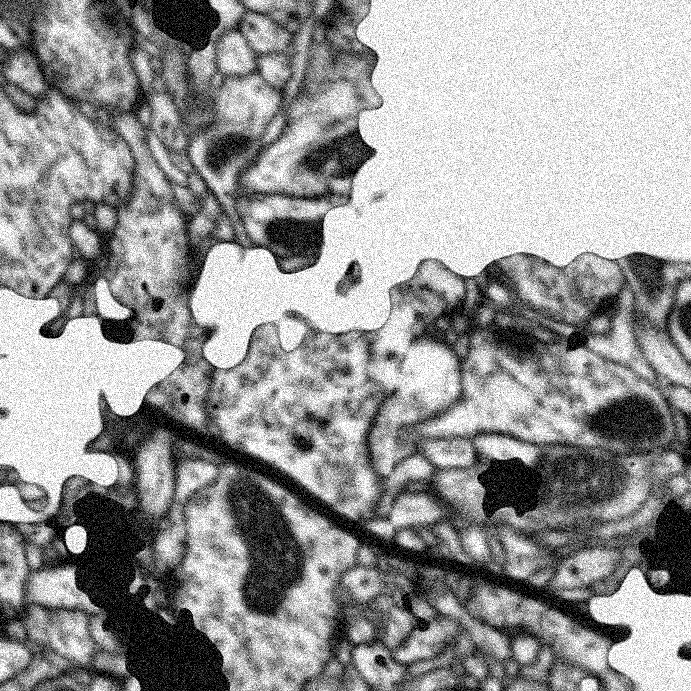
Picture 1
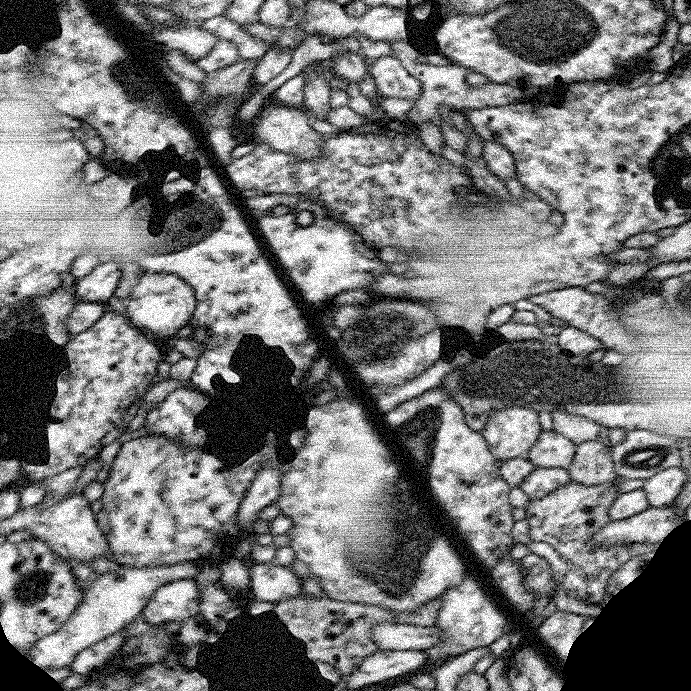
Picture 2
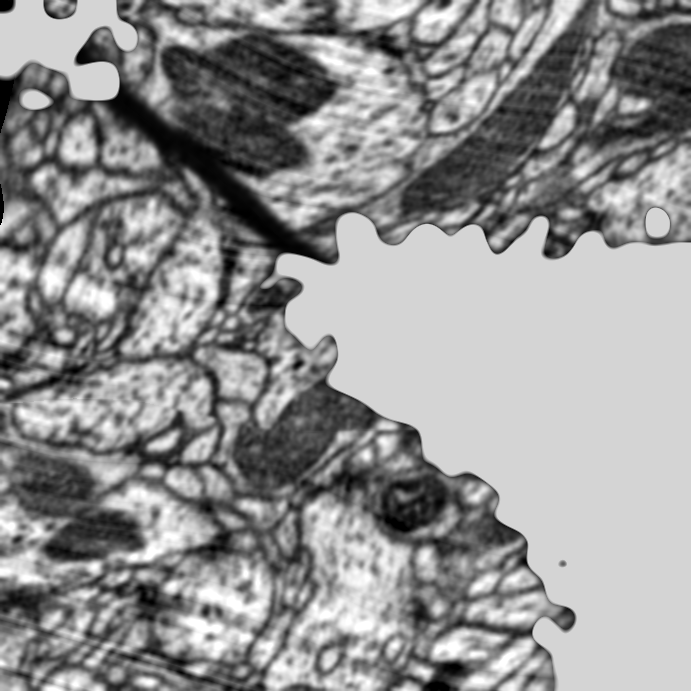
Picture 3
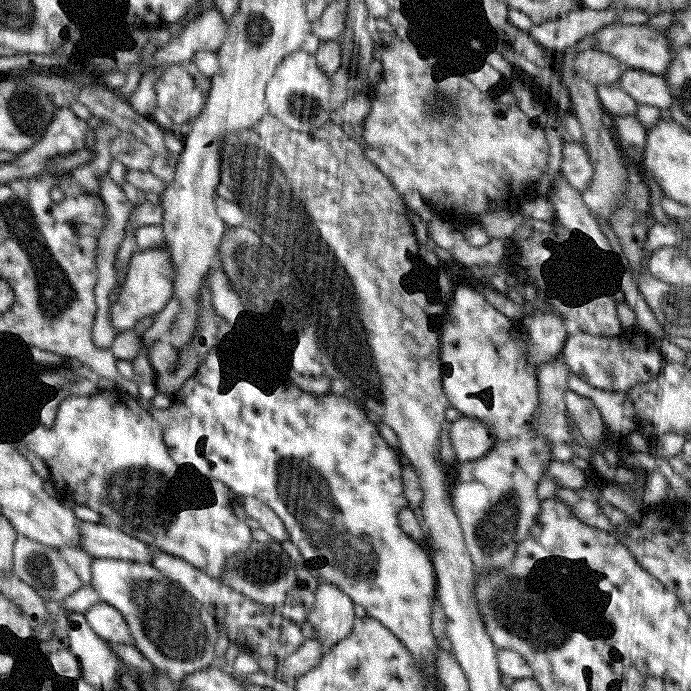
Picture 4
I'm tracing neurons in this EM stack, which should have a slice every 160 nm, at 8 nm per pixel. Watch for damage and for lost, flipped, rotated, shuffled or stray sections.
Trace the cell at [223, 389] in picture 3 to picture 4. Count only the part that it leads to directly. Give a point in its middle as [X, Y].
[472, 441]

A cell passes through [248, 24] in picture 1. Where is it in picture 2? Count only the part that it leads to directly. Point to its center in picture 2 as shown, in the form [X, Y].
[538, 482]

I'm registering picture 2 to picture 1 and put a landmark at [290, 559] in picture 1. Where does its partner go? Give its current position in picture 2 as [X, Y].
[137, 106]

